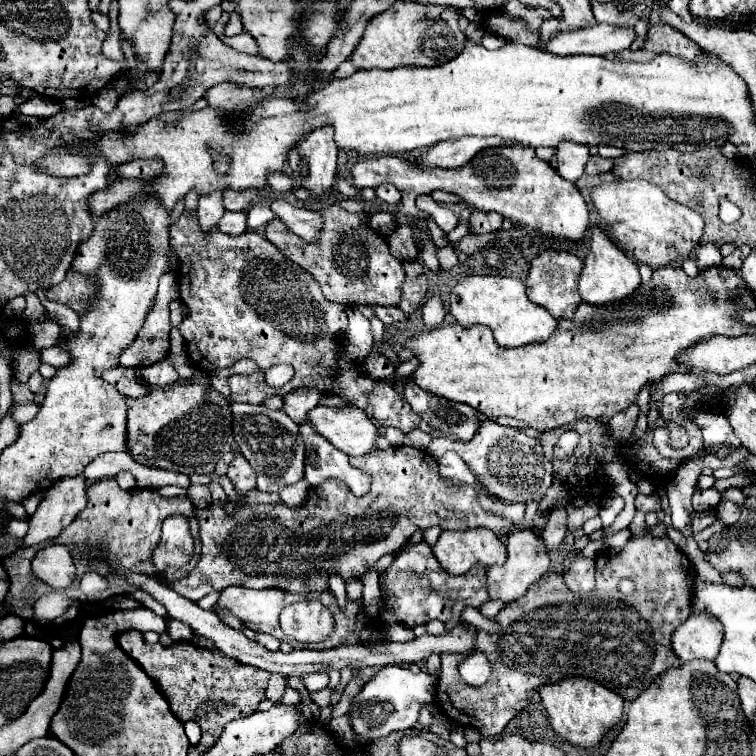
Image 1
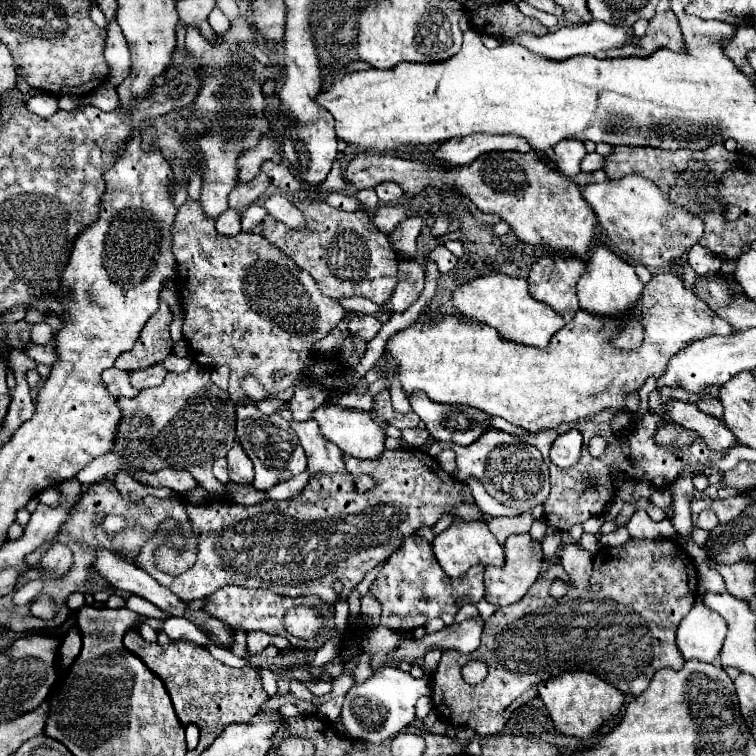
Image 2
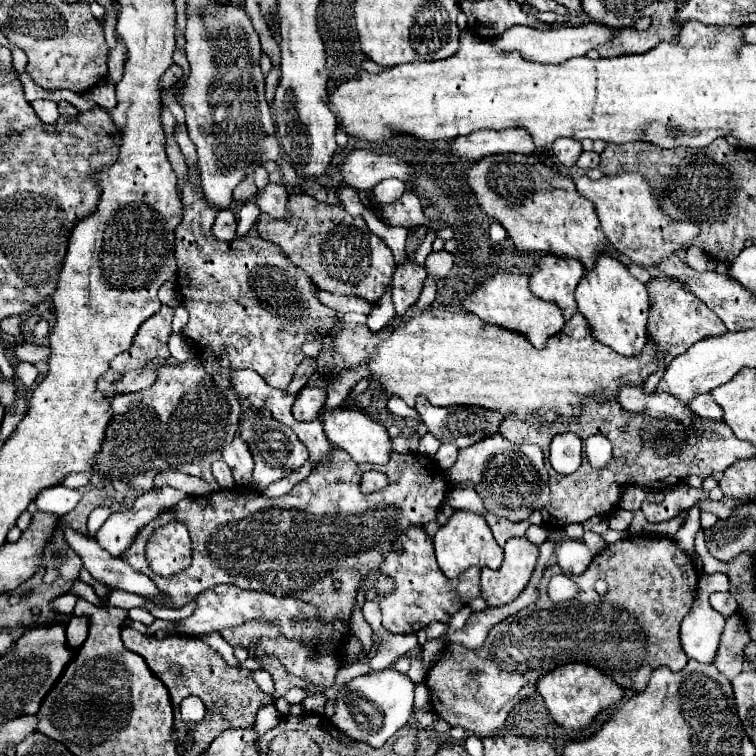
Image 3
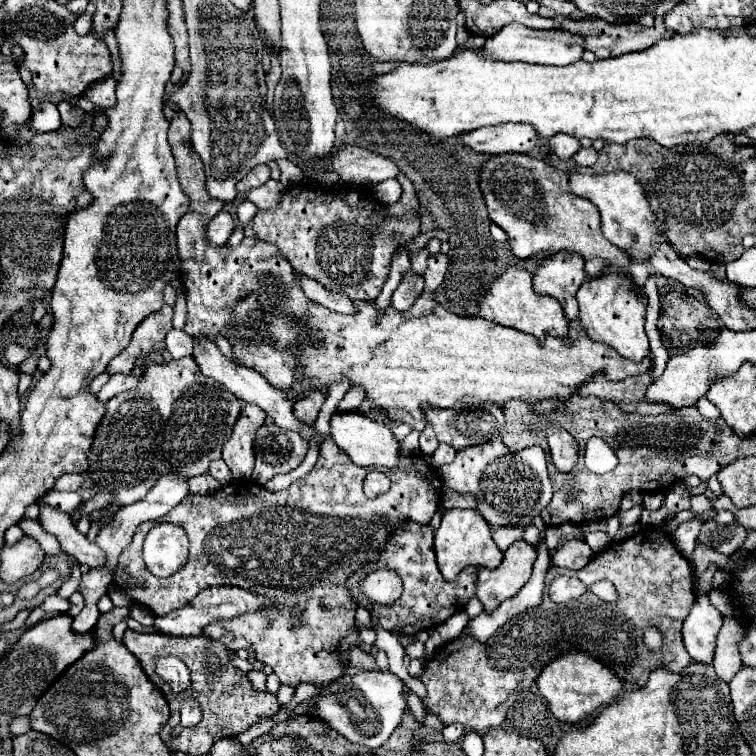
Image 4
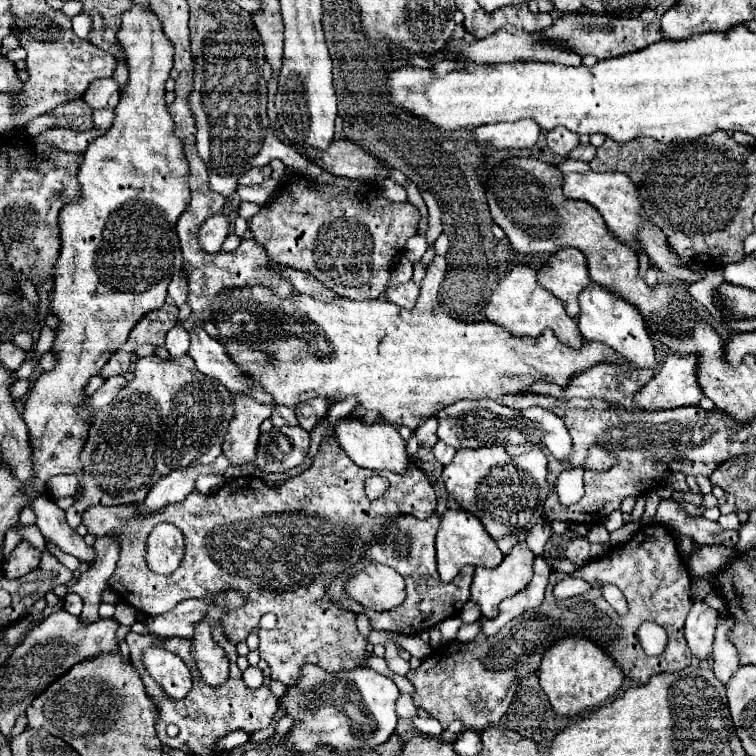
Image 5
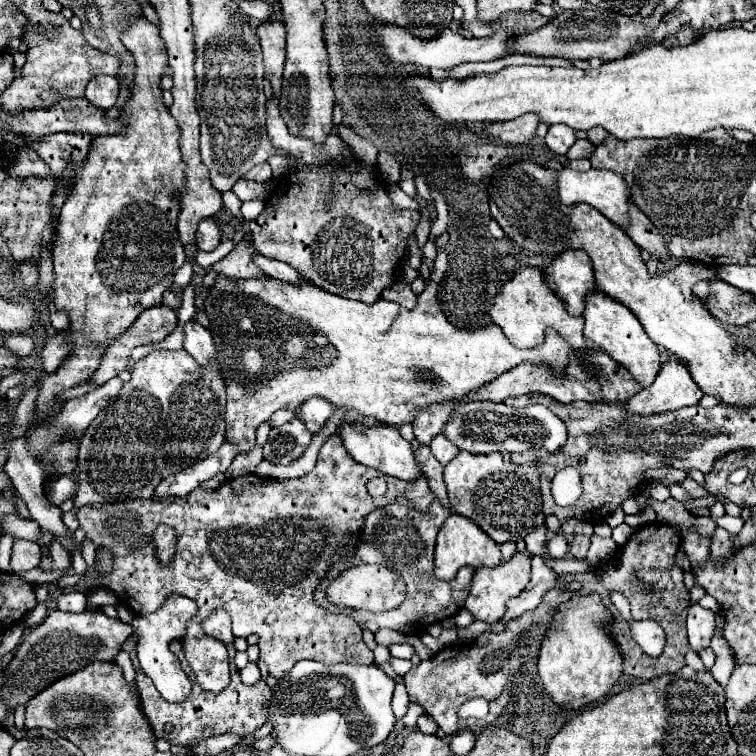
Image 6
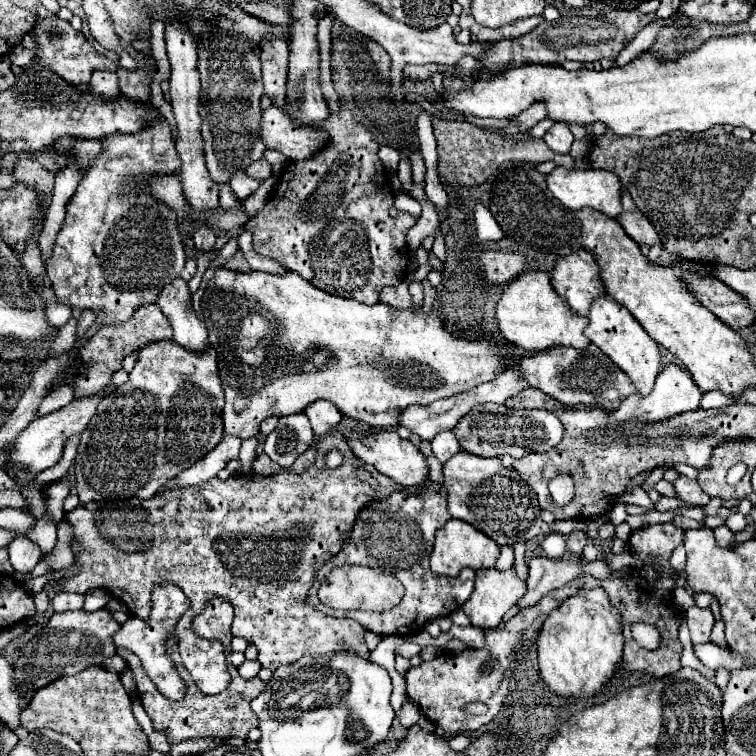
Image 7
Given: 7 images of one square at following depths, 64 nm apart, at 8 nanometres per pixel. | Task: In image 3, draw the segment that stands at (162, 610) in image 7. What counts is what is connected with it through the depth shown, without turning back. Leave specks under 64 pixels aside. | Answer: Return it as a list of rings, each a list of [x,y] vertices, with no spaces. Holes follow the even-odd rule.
[[[222,584],[216,588],[210,588],[206,592],[202,592],[196,598],[198,606],[194,610],[194,614],[190,618],[178,620],[178,632],[182,634],[208,634],[214,630],[222,630],[228,626],[240,626],[248,620],[262,620],[268,624],[274,624],[280,628],[280,632],[284,636],[288,636],[290,640],[302,640],[302,642],[310,642],[318,638],[318,630],[322,626],[322,620],[318,618],[318,610],[314,604],[308,604],[304,600],[296,600],[296,598],[276,598],[268,592],[262,590],[242,590],[238,586],[230,586],[230,584]],[[302,614],[306,618],[306,622],[296,624],[292,618]]]

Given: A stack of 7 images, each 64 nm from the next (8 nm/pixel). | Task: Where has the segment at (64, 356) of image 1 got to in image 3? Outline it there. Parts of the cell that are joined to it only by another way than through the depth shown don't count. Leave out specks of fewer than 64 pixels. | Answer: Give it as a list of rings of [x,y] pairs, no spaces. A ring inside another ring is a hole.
[[[24,342],[24,344],[14,346],[14,354],[16,354],[16,358],[22,360],[22,362],[36,364],[36,362],[48,362],[48,358],[50,358],[50,348],[48,348],[48,346],[38,346],[38,344]]]

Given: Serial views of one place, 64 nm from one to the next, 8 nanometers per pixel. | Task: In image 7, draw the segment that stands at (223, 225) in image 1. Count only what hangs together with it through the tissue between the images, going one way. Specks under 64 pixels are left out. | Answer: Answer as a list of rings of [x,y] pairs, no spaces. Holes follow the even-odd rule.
[[[202,224],[194,236],[192,236],[194,244],[196,244],[196,250],[202,250],[202,252],[210,252],[214,250],[214,244],[216,244],[216,234],[212,228],[208,228],[206,224]]]

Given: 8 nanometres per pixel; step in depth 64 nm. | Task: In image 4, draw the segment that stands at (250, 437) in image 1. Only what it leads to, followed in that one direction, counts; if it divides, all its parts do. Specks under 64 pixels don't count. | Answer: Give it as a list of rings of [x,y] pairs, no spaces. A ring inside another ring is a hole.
[[[276,424],[262,426],[256,432],[254,440],[254,456],[256,466],[252,472],[252,480],[264,486],[276,474],[292,472],[304,460],[308,452],[308,442],[292,430],[284,430]]]

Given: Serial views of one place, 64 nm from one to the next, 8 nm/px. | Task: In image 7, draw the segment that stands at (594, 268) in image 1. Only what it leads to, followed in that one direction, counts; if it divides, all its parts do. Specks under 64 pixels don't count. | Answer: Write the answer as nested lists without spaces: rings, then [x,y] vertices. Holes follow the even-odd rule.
[[[608,296],[596,298],[588,314],[588,326],[584,330],[584,336],[630,376],[642,396],[648,396],[652,392],[654,380],[660,372],[660,348],[622,304],[614,302]]]

